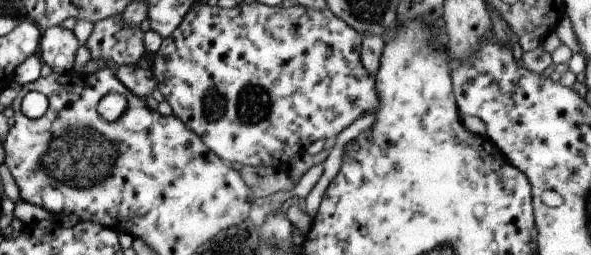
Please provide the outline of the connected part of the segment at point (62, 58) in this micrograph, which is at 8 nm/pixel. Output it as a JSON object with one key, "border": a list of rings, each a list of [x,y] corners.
{"border":[[[53,25],[41,32],[37,55],[52,73],[62,74],[73,68],[74,54],[80,45],[71,30]]]}

